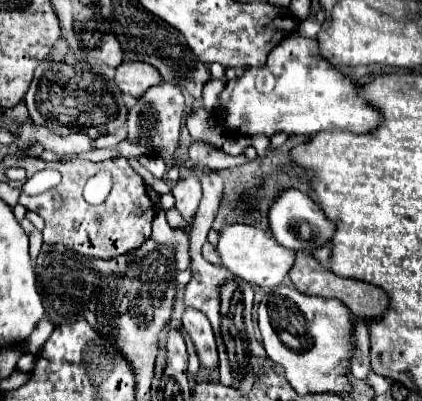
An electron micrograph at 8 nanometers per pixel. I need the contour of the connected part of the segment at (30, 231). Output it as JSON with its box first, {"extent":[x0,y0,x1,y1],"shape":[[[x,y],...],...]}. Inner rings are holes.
{"extent":[21,218,43,258],"shape":[[[27,218],[21,222],[21,226],[25,228],[25,234],[29,238],[29,254],[31,254],[31,258],[37,258],[37,254],[41,250],[41,244],[43,244],[43,236]]]}

